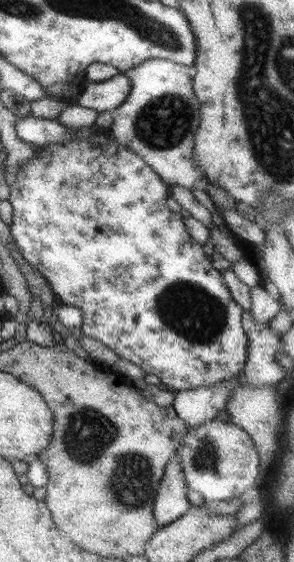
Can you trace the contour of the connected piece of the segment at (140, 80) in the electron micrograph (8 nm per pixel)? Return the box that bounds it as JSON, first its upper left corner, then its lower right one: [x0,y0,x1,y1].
[109,59,202,190]

